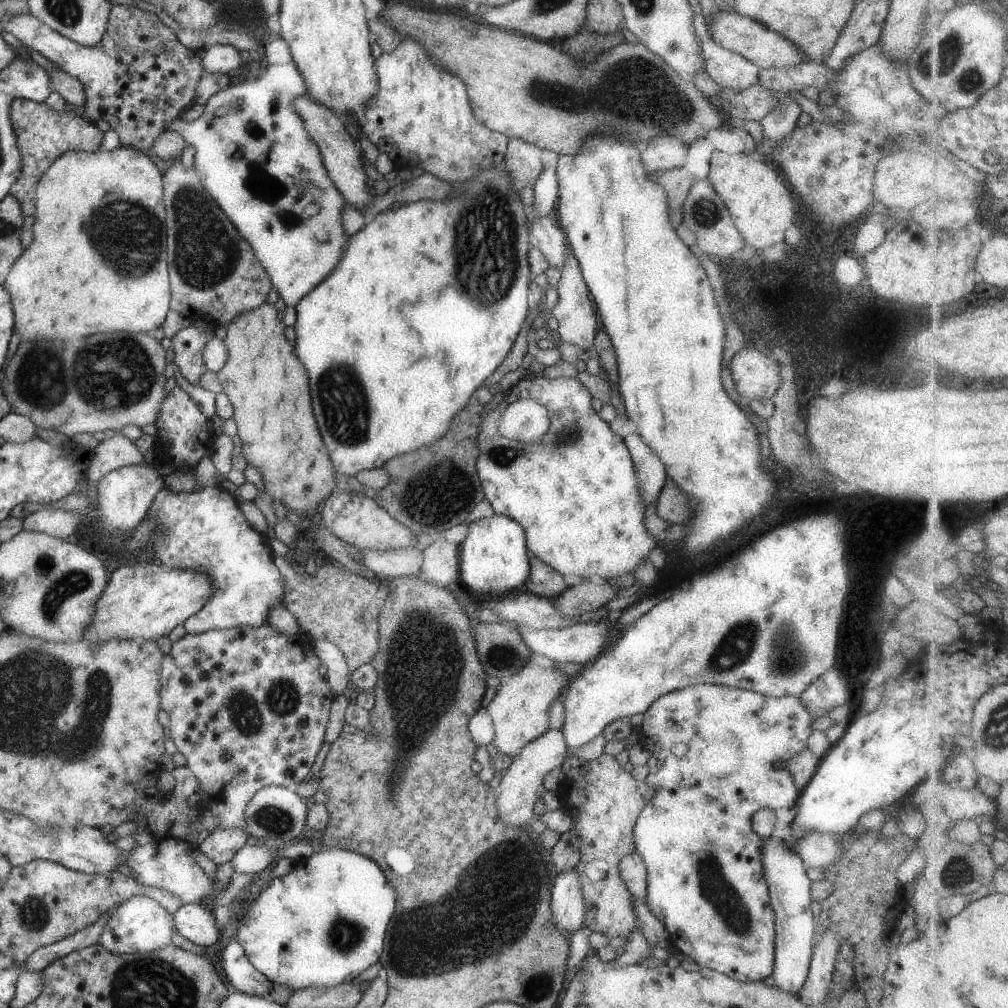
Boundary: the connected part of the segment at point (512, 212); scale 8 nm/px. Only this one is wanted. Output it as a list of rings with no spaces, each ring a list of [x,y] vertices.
[[[504,165],[494,166],[494,168],[486,168],[486,170],[480,170],[476,176],[472,176],[470,180],[461,183],[452,183],[453,185],[459,185],[462,192],[458,192],[458,196],[454,198],[446,198],[446,200],[419,200],[418,202],[410,202],[410,204],[400,205],[396,210],[388,209],[382,211],[380,214],[376,215],[376,218],[372,222],[366,222],[364,228],[359,232],[356,232],[353,236],[348,237],[348,242],[346,242],[346,250],[344,250],[344,256],[342,260],[338,262],[338,266],[332,270],[332,274],[327,276],[314,288],[311,290],[302,300],[295,306],[296,309],[296,321],[293,324],[296,334],[298,334],[298,340],[296,340],[296,354],[298,358],[304,362],[306,370],[308,370],[308,378],[310,378],[310,392],[312,392],[312,406],[314,406],[314,414],[318,418],[318,424],[320,424],[320,432],[324,436],[324,442],[326,442],[326,448],[328,448],[329,455],[331,456],[332,462],[334,463],[335,470],[337,473],[355,477],[358,472],[362,470],[370,470],[373,468],[380,468],[384,466],[384,463],[394,456],[399,454],[406,454],[407,452],[416,452],[420,446],[424,444],[430,444],[430,442],[436,442],[440,440],[454,416],[460,412],[468,404],[470,397],[474,395],[475,390],[481,386],[481,384],[502,364],[502,361],[506,356],[512,346],[514,346],[514,341],[520,330],[522,330],[522,324],[524,324],[524,319],[529,314],[528,308],[528,288],[530,288],[530,263],[528,262],[528,250],[530,249],[530,230],[528,230],[528,219],[527,213],[524,210],[524,204],[520,200],[520,194],[516,190],[512,190],[512,178],[510,174],[506,172]]]

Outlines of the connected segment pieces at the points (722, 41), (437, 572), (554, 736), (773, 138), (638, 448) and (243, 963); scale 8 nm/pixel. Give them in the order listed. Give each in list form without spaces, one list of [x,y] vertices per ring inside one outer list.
[[[719,9],[712,20],[708,23],[708,32],[712,36],[712,42],[716,42],[718,46],[735,52],[740,56],[750,60],[761,69],[768,68],[797,68],[801,65],[809,65],[800,54],[801,50],[792,42],[788,40],[782,34],[770,30],[767,26],[764,26],[758,21],[752,20],[751,18],[745,17],[744,15],[738,14],[738,12],[726,12]]]
[[[438,538],[423,552],[422,576],[436,585],[447,588],[459,582],[459,545],[450,544],[444,538]]]
[[[550,728],[522,748],[520,754],[512,760],[508,770],[504,771],[497,789],[498,818],[504,824],[516,826],[516,828],[528,828],[536,817],[534,814],[534,803],[545,790],[543,786],[544,778],[554,768],[562,766],[567,754],[567,742],[563,732]]]
[[[778,89],[774,91],[774,94],[776,94],[776,98],[778,98],[774,110],[770,110],[762,120],[759,120],[760,124],[762,124],[762,141],[759,144],[759,150],[764,144],[770,144],[770,142],[776,144],[776,142],[780,142],[786,134],[790,134],[790,130],[796,128],[798,116],[800,116],[802,111],[800,105],[789,95],[790,92],[788,92],[788,90]]]
[[[630,434],[625,438],[626,448],[630,451],[638,478],[638,488],[642,496],[642,506],[650,506],[659,499],[662,486],[666,482],[664,464],[654,456],[654,450],[646,446],[646,442],[639,434]]]
[[[232,938],[226,948],[222,950],[220,960],[226,980],[237,991],[262,998],[272,990],[274,984],[259,970],[256,970],[255,966],[252,966],[244,947],[235,938]]]

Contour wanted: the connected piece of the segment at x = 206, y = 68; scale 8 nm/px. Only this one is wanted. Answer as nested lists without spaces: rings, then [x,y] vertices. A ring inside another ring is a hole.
[[[215,44],[201,51],[202,70],[206,74],[228,74],[241,64],[240,50],[232,45]]]

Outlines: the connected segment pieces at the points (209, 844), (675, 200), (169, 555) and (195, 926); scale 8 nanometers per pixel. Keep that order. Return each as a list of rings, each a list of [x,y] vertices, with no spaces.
[[[217,828],[202,842],[198,849],[217,865],[231,862],[247,842],[249,835],[240,828]]]
[[[685,167],[665,170],[654,177],[668,196],[670,220],[672,220],[672,226],[676,228],[683,222],[684,212],[682,212],[682,208],[684,208],[684,200],[686,200],[688,192],[690,192],[690,188],[696,182],[697,177]]]
[[[163,486],[156,493],[148,509],[148,520],[154,522],[152,532],[152,548],[156,552],[156,560],[166,568],[176,570],[200,570],[200,574],[208,574],[212,578],[214,592],[210,600],[196,614],[189,616],[184,622],[188,634],[204,634],[211,630],[232,630],[236,626],[264,626],[270,616],[270,608],[276,602],[283,603],[286,596],[286,584],[278,568],[274,564],[274,556],[268,537],[254,530],[244,514],[238,508],[234,494],[222,487],[204,486],[194,492],[177,493]]]
[[[198,902],[183,904],[173,918],[177,931],[198,946],[212,946],[220,937],[213,912]]]

